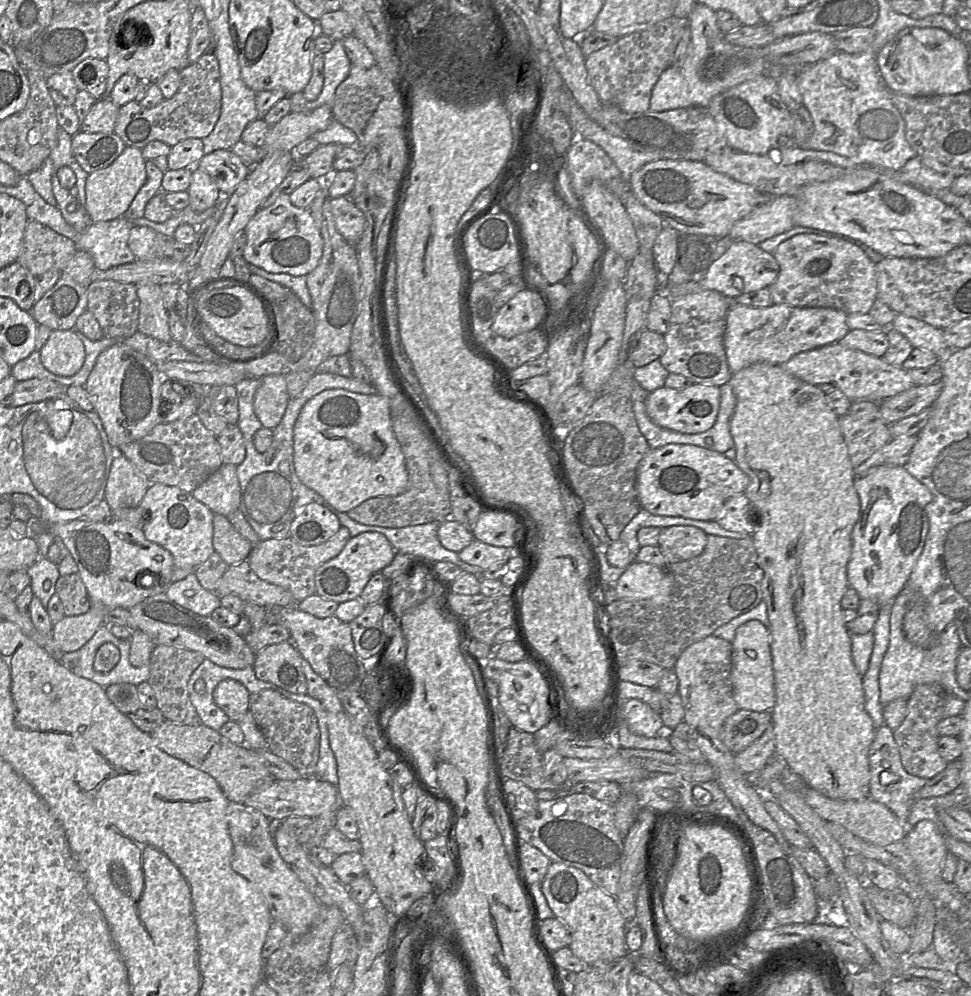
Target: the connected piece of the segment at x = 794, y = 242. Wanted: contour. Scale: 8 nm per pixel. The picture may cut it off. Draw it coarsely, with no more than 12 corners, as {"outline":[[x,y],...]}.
{"outline":[[797,234],[772,255],[773,304],[866,314],[876,263]]}

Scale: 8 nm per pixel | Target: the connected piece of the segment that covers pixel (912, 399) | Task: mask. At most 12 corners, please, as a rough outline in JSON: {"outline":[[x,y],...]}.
{"outline":[[942,381],[913,386],[878,403],[887,425],[931,407]]}

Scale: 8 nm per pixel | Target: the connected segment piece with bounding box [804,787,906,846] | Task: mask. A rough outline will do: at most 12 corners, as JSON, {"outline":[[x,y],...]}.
{"outline":[[808,787],[804,799],[821,818],[871,844],[905,839],[887,806],[871,797],[837,800]]}

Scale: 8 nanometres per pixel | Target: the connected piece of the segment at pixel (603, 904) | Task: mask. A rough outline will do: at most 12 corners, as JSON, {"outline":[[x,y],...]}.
{"outline":[[551,862],[541,887],[593,965],[629,954],[616,898]]}

